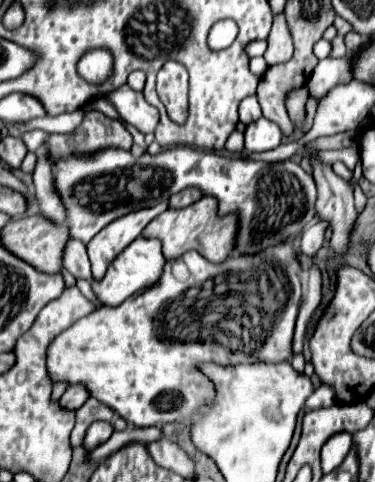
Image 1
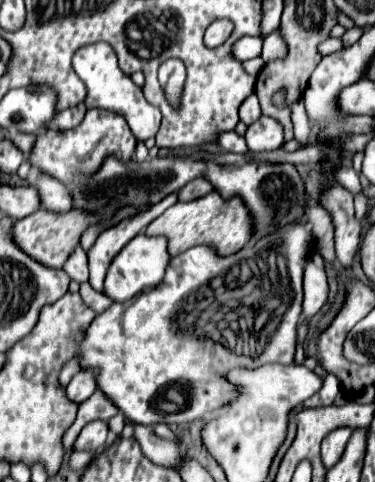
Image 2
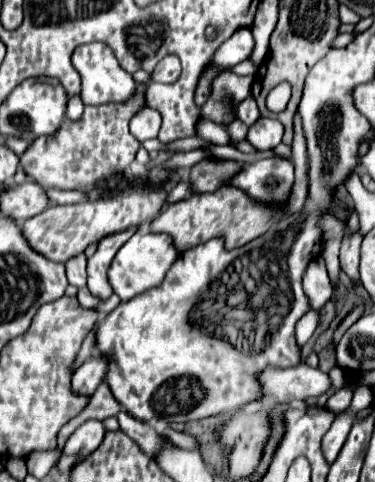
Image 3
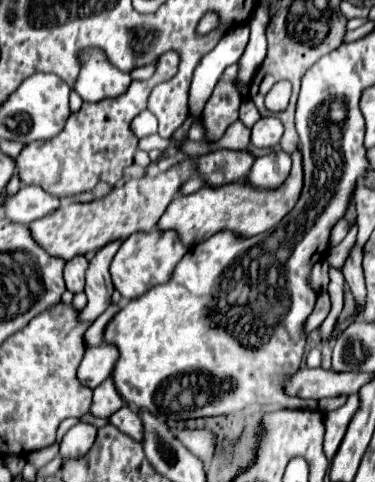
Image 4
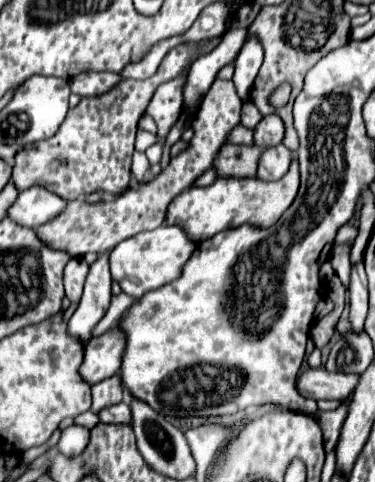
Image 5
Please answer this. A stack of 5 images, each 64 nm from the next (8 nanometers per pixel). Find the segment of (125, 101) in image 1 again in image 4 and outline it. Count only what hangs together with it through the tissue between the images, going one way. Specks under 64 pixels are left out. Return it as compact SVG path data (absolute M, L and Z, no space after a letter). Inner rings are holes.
M86 48L78 54L80 76L76 82L76 92L84 102L100 102L106 98L122 96L132 78L130 74L118 70L100 48ZM150 110L140 112L140 114L132 120L132 132L134 132L138 138L156 134L156 130L158 130L158 120L156 120L156 116L154 116Z

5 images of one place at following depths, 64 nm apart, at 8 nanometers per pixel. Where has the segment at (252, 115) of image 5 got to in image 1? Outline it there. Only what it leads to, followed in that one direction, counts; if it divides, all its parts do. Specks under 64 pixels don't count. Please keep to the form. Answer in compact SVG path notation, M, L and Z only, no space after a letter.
M256 96L244 98L244 100L240 102L240 106L238 106L238 118L240 118L240 122L250 124L250 122L258 120L260 116L262 116L262 112L260 112L260 104L258 104Z

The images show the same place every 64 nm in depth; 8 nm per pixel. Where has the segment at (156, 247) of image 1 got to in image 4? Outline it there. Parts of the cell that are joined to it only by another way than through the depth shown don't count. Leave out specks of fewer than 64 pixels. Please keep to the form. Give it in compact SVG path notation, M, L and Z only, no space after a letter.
M172 230L136 232L124 240L124 244L120 246L120 250L116 252L116 256L110 264L112 284L122 294L124 300L132 300L136 296L142 296L144 292L148 292L148 288L168 282L172 268L182 260L184 252L188 252L188 248L178 242L176 232L172 232Z

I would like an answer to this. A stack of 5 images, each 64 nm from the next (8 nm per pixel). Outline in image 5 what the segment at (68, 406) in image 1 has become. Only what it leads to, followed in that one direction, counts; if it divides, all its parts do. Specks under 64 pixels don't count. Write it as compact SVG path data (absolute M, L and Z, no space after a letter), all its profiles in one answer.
M110 328L100 338L94 338L86 346L80 376L84 382L98 384L116 372L120 372L120 358L124 354L124 334Z

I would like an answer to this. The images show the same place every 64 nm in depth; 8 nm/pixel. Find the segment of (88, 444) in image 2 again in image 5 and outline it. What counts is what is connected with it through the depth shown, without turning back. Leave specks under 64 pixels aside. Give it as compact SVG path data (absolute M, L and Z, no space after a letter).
M72 424L70 428L66 428L62 432L60 442L58 442L58 452L72 458L72 456L82 454L84 448L88 446L88 442L90 442L90 430L84 426Z

